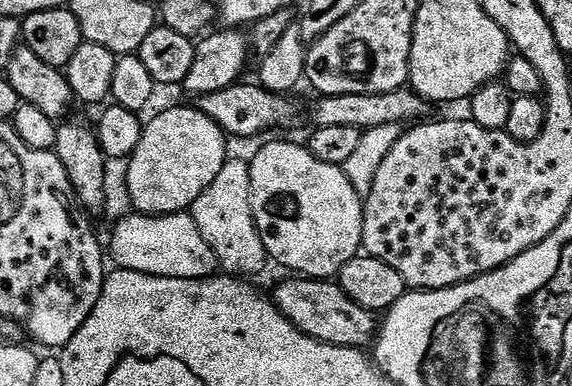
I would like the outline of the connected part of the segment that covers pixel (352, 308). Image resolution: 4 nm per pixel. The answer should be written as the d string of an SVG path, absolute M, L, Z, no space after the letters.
M291 276L275 290L273 301L282 314L301 332L318 342L334 346L353 346L367 348L377 337L376 311L361 308L361 304L353 301L338 281L321 278L304 278Z

